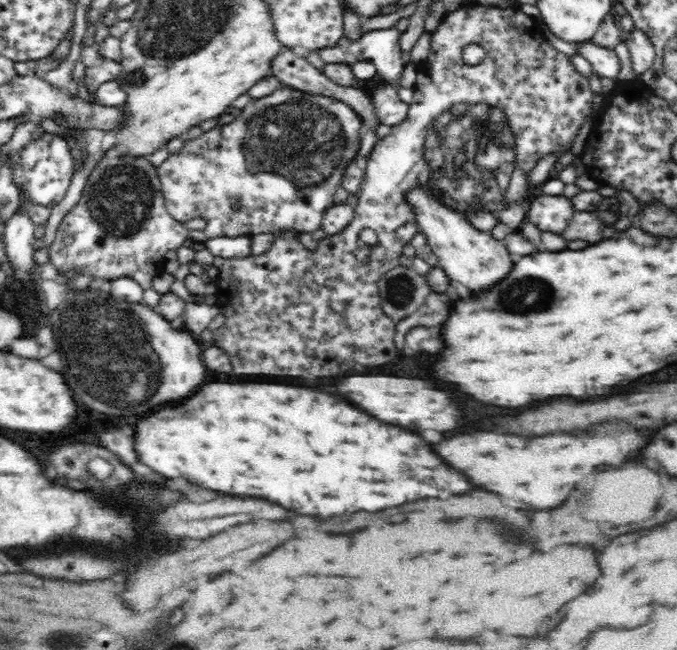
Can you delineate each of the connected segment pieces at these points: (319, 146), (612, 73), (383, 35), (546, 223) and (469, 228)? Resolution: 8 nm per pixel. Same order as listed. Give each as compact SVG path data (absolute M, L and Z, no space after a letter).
M284 85L270 96L252 99L241 116L189 139L176 154L157 168L166 210L182 225L194 218L206 220L204 230L193 230L189 238L203 243L212 237L252 236L262 232L313 232L321 227L324 213L334 205L343 170L359 148L362 119L350 105L325 95L314 95Z
M586 42L578 44L576 54L586 58L592 64L594 73L597 76L612 78L615 82L620 83L617 79L622 64L614 49L608 49L596 43Z
M394 26L371 30L352 41L349 50L356 60L372 62L378 76L388 85L398 88L405 66L401 57L400 37L400 30Z
M543 193L531 199L528 208L530 222L540 226L540 230L548 232L552 230L556 234L566 230L572 214L574 214L572 200L564 195L551 196Z
M420 185L405 194L405 199L412 209L416 223L426 235L428 244L438 259L438 266L450 277L460 282L472 293L486 290L498 280L502 280L512 268L512 256L504 242L482 232L456 211L455 205L446 199L444 192L432 191L432 187Z

